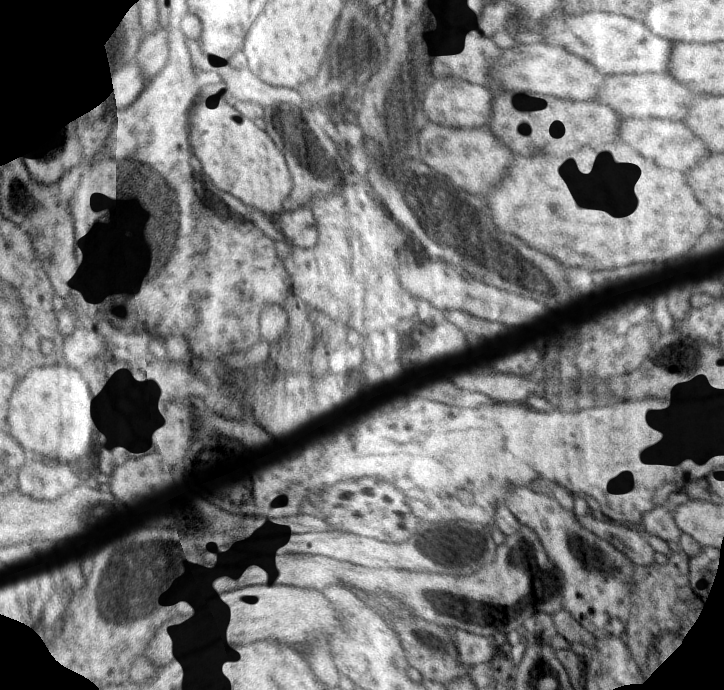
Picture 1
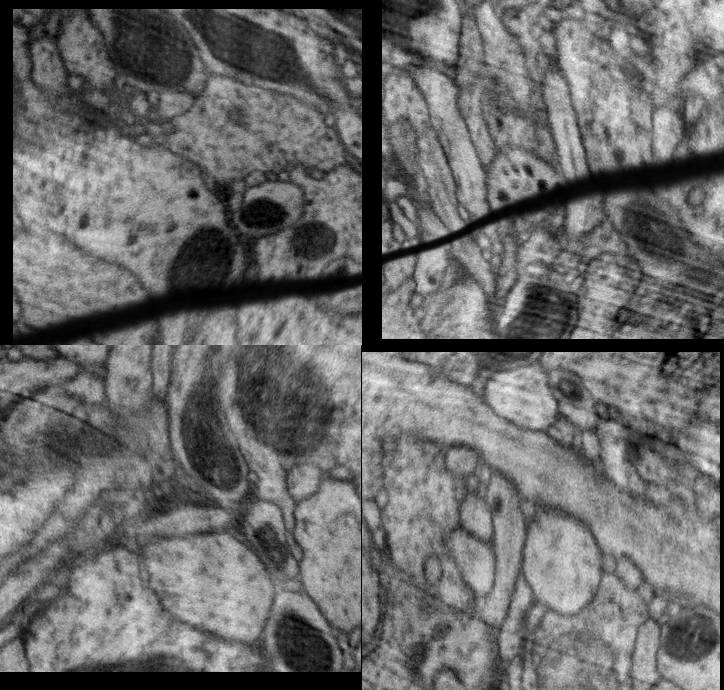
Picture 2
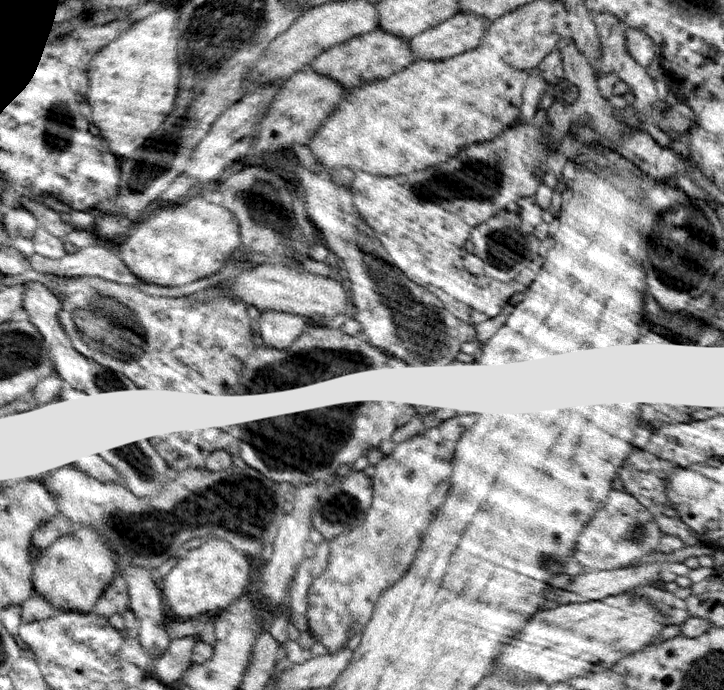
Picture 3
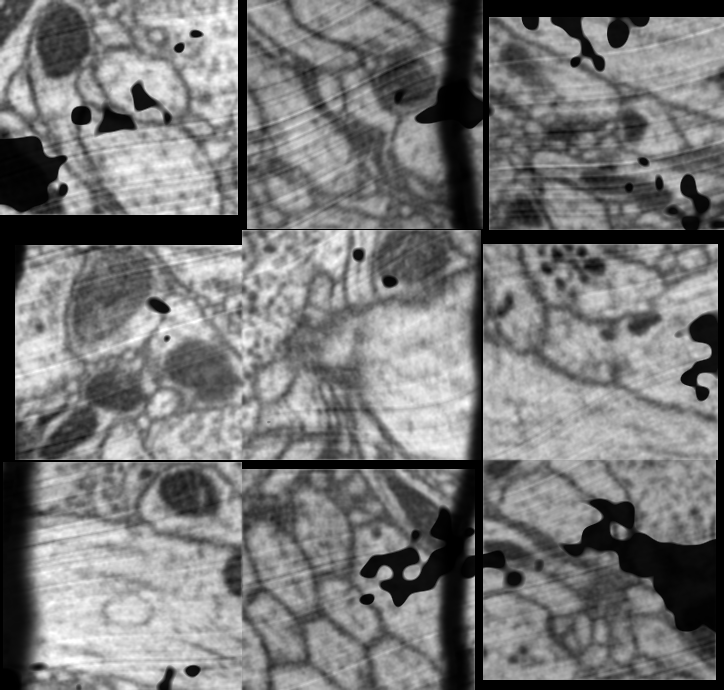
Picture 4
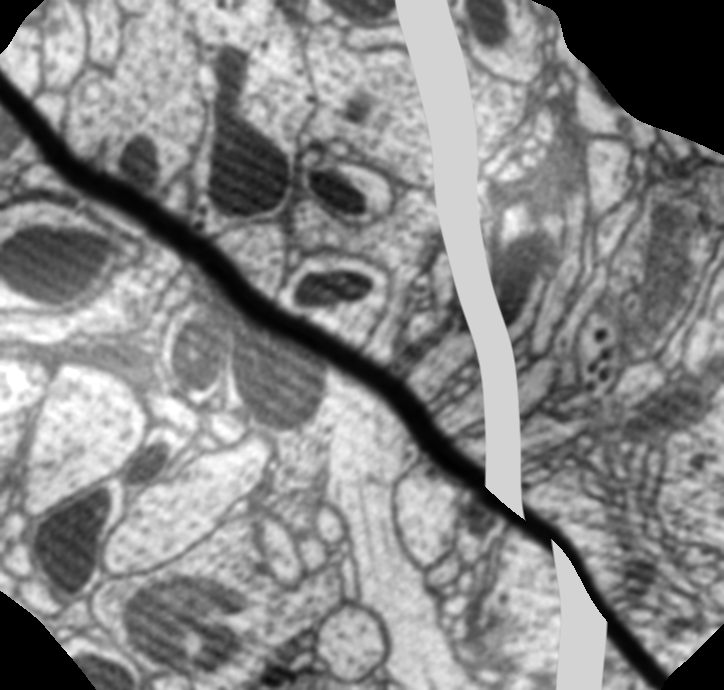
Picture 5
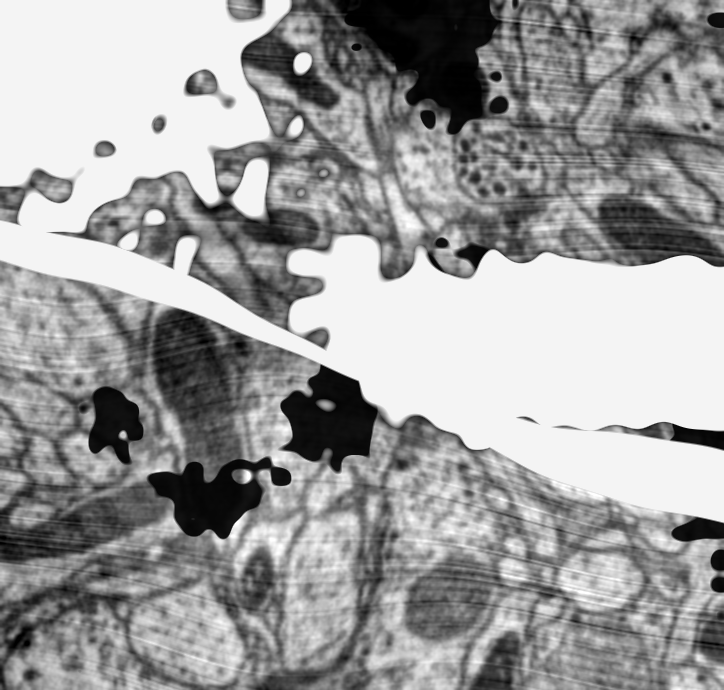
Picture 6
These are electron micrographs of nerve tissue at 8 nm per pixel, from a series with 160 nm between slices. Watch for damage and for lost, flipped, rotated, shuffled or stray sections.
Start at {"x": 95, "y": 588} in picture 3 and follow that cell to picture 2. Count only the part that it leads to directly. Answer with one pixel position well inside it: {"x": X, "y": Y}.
{"x": 560, "y": 565}

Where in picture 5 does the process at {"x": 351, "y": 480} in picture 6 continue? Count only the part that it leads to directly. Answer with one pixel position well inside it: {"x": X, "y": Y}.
{"x": 228, "y": 430}

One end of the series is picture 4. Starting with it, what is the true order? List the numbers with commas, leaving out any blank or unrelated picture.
4, 3, 1, 6, 2, 5

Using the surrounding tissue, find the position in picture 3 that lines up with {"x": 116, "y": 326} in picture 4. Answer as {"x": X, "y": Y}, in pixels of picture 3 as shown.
{"x": 388, "y": 318}

